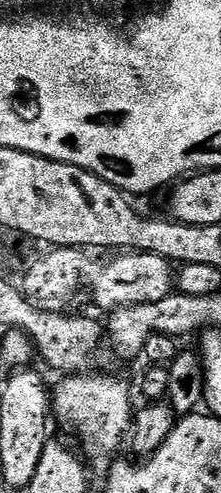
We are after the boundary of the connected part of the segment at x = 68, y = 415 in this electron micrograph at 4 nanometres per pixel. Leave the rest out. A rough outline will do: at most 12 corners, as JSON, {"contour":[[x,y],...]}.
{"contour":[[71,373],[52,414],[82,437],[85,457],[109,463],[132,430],[130,386]]}

